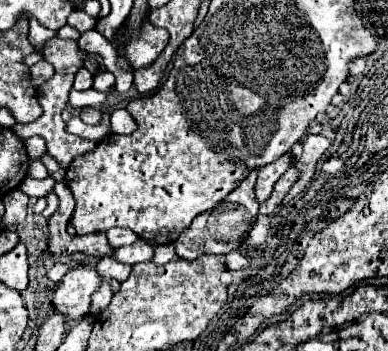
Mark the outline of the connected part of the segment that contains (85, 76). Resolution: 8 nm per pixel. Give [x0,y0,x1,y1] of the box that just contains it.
[74,67,94,91]

